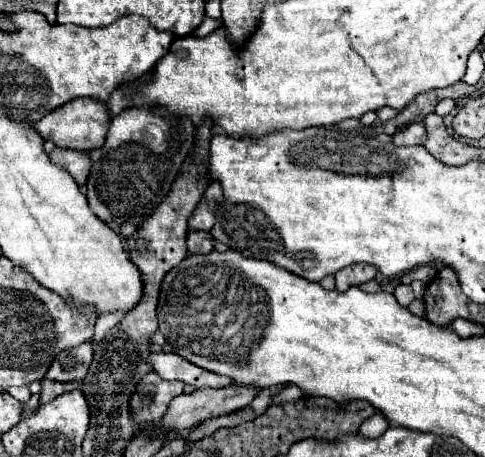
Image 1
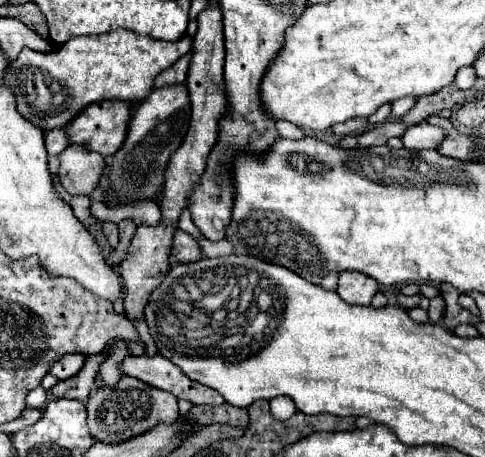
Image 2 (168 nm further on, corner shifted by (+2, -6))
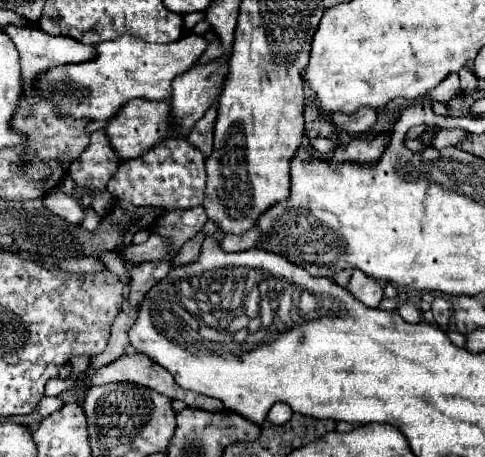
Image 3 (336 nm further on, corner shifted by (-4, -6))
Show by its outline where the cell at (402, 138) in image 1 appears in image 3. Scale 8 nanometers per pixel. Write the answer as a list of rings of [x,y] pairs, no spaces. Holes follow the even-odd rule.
[[[441,129],[433,135],[431,139],[431,147],[435,149],[445,149],[449,145],[457,145],[461,143],[463,139],[467,137],[467,131],[465,129]]]

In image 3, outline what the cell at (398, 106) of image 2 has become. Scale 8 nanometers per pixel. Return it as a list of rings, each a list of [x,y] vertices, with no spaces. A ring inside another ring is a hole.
[[[451,73],[447,75],[435,89],[431,89],[427,93],[427,97],[431,101],[443,101],[443,103],[449,103],[453,97],[457,97],[461,93],[461,87],[459,87],[459,75],[457,73]]]

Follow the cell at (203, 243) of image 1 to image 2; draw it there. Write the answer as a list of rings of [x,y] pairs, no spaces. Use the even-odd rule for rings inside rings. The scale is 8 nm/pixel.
[[[177,229],[175,239],[173,239],[173,257],[179,263],[191,263],[191,261],[201,259],[203,253],[201,253],[201,247],[197,245],[197,241],[191,235]]]

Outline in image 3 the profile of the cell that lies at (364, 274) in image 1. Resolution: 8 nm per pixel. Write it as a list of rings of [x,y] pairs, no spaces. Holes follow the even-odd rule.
[[[359,269],[353,271],[353,277],[351,277],[347,289],[351,291],[351,295],[355,295],[355,299],[365,303],[367,307],[379,307],[379,303],[383,299],[381,283],[371,279],[369,275],[363,275],[363,271],[359,271]]]

